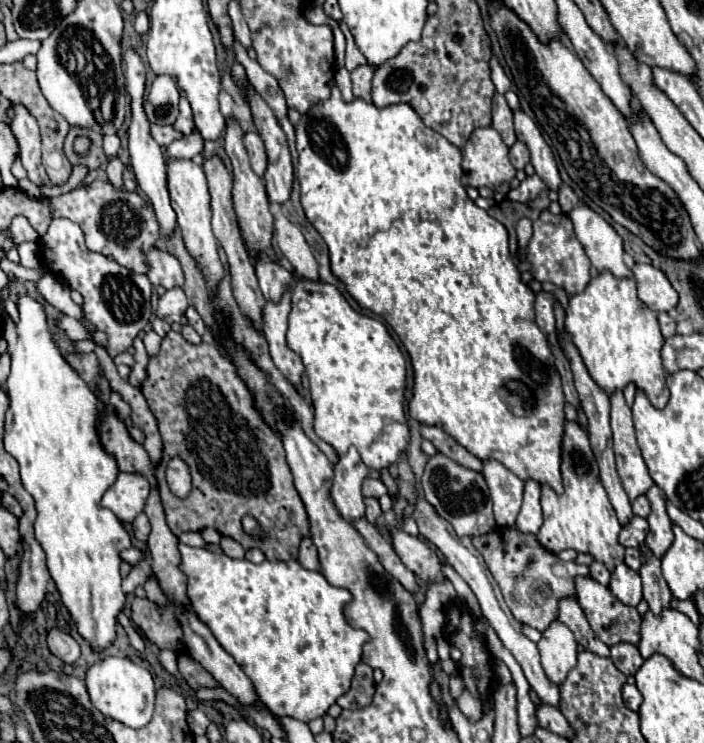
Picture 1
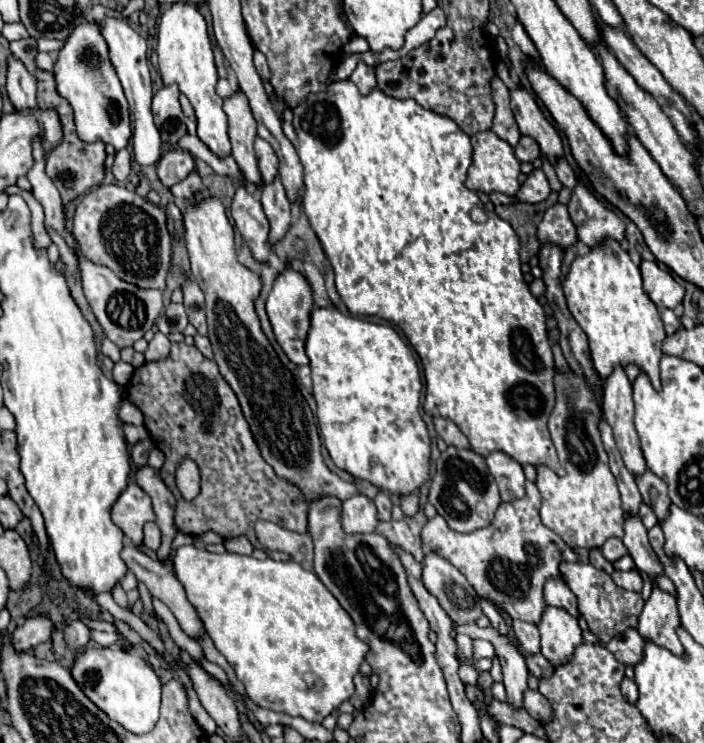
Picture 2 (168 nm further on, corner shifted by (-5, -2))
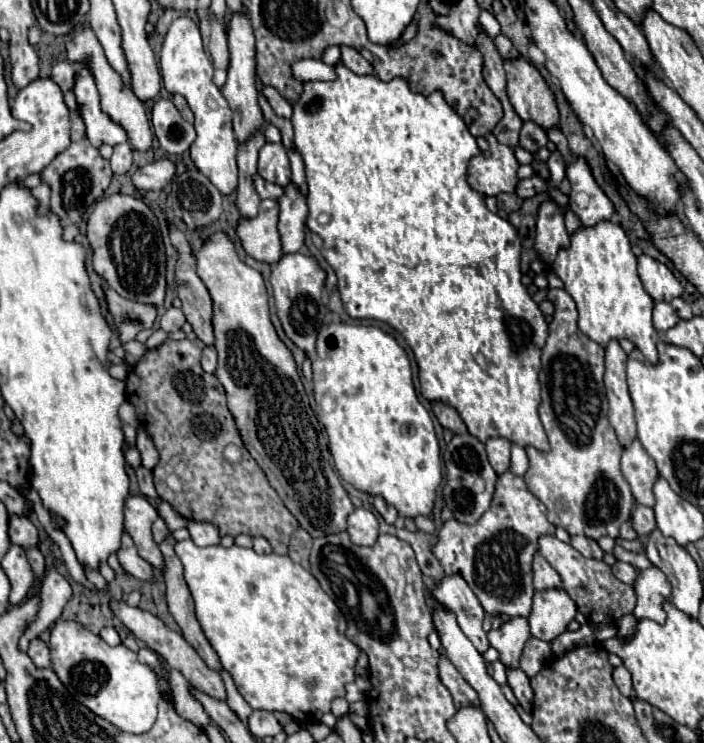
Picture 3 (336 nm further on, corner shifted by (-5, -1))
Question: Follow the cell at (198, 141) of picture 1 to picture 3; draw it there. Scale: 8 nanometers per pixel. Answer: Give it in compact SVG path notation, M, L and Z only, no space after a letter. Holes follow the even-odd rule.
M159 159L145 167L139 167L133 175L133 183L137 189L145 191L161 191L165 185L169 185L175 177L177 165L171 159Z

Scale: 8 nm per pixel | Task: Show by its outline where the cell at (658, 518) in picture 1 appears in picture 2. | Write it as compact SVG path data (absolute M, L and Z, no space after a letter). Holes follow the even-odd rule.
M649 468L643 474L635 476L635 482L643 496L643 502L653 508L653 512L657 514L659 520L663 520L669 514L667 508L671 504L669 494L667 494L667 484L663 480L659 480L659 476L655 476Z

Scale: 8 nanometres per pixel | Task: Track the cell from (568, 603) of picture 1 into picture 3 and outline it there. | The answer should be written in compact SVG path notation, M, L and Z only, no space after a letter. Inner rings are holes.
M539 553L533 559L533 585L535 585L535 591L547 591L547 589L561 589L563 587L559 573Z

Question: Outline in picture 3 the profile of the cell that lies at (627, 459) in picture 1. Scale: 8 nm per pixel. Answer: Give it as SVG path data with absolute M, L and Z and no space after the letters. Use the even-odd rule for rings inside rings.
M611 341L605 349L605 387L609 401L609 423L613 425L621 447L627 447L637 437L635 409L625 379L627 355L617 341Z

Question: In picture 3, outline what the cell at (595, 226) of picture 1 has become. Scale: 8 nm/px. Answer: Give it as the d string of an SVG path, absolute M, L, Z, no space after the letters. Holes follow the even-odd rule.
M573 159L567 169L567 179L571 181L569 205L583 227L593 227L595 223L609 221L613 217L615 207L595 183L585 159Z

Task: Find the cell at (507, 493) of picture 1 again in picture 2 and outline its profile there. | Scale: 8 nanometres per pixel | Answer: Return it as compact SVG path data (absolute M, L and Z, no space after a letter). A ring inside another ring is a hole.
M491 452L487 456L487 466L499 486L501 500L511 502L523 498L525 494L525 474L517 460L507 456L505 452Z

